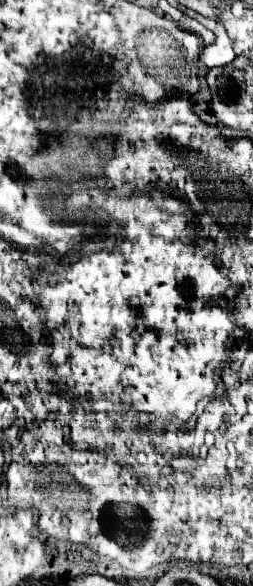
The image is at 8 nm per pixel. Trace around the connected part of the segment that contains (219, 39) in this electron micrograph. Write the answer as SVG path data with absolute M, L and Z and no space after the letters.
M219 25L219 28L213 28L213 32L215 32L216 40L213 44L209 44L209 46L205 46L203 48L203 52L201 52L199 56L199 60L207 66L207 68L211 68L211 66L225 66L225 64L229 64L231 60L235 59L235 52L233 50L233 46L231 46L231 40L229 40L229 36L222 25Z

